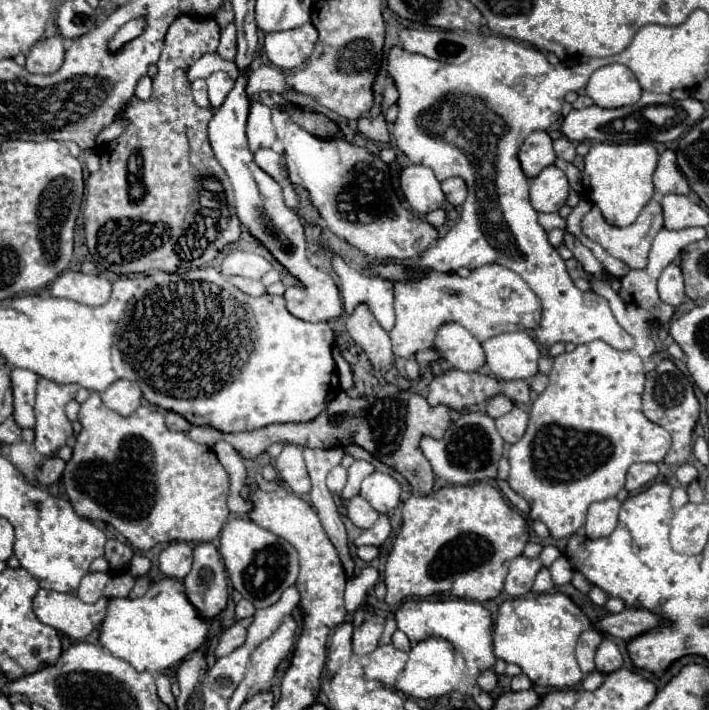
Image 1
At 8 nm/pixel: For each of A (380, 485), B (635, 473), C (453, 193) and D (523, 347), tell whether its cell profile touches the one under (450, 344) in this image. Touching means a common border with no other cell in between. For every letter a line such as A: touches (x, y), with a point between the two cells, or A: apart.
A: apart
B: apart
C: apart
D: touches (484, 353)

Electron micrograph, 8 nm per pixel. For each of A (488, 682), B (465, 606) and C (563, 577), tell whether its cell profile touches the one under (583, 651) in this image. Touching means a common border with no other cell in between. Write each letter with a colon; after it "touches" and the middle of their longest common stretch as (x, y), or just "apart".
A: apart
B: apart
C: apart

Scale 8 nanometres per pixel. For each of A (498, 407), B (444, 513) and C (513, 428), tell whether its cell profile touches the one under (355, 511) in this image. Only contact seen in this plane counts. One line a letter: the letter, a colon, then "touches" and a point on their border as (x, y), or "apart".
A: apart
B: apart
C: apart

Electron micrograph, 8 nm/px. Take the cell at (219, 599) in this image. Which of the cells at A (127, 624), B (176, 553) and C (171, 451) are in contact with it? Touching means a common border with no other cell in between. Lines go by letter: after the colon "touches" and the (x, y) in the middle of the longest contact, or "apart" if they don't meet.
A: touches (193, 604)
B: touches (192, 563)
C: touches (204, 541)

